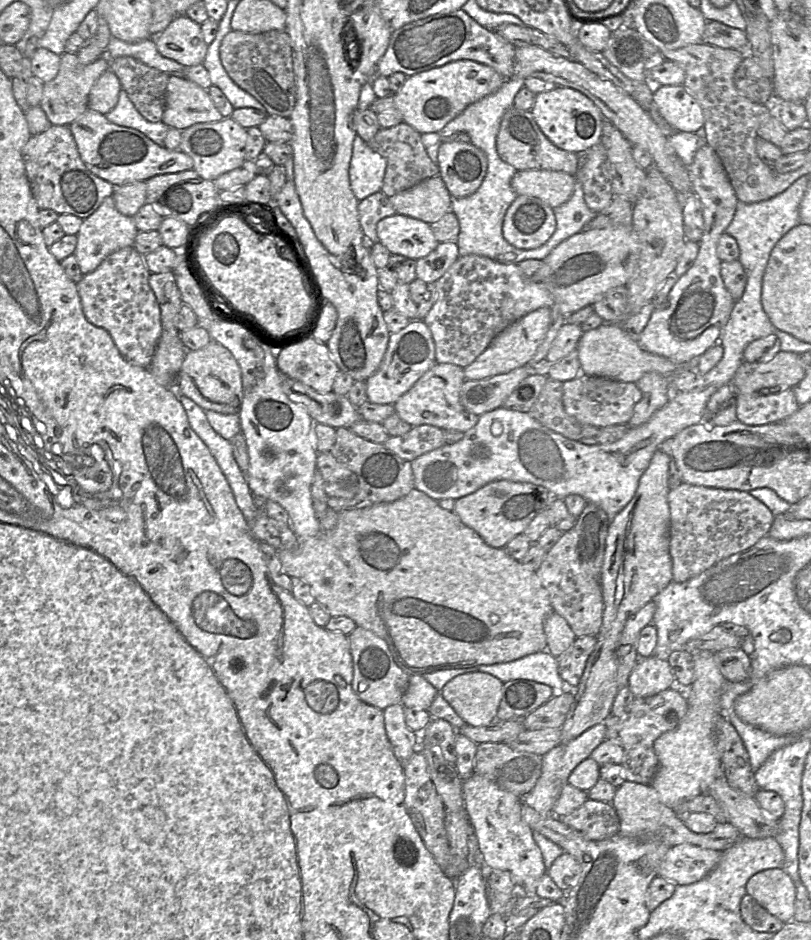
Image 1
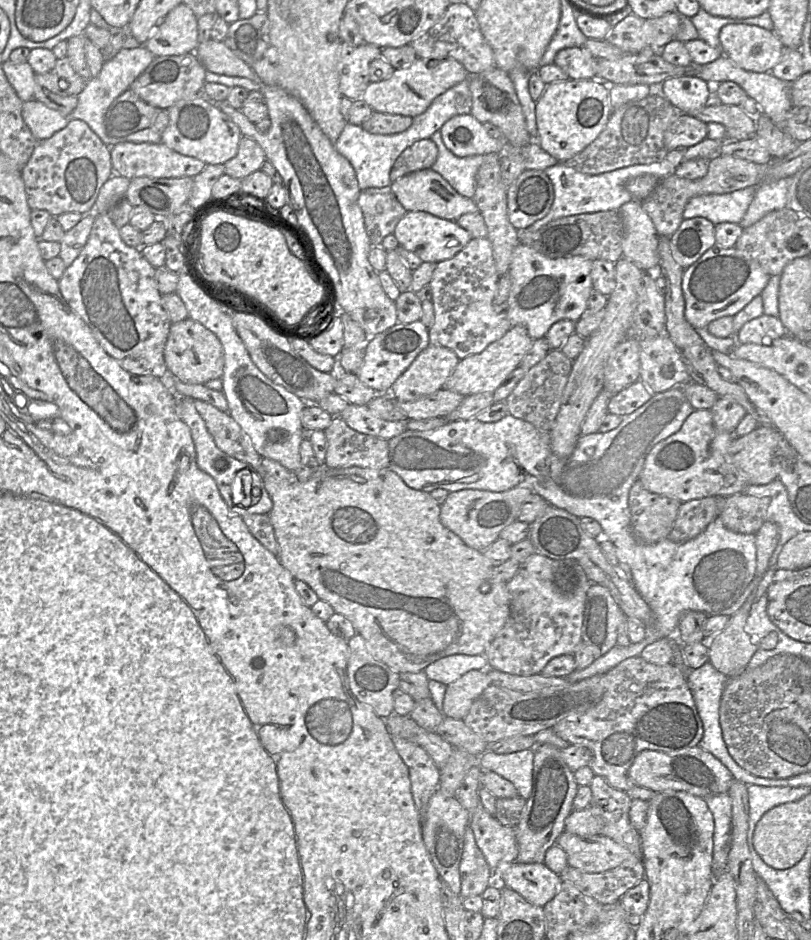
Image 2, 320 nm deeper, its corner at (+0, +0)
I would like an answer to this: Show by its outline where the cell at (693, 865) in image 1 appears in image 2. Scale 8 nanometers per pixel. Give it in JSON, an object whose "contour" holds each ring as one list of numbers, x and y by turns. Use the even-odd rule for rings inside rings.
{"contour":[[563,832,557,840,567,855,568,866,583,873,602,873,619,867,630,852,613,839,595,835,580,837]]}

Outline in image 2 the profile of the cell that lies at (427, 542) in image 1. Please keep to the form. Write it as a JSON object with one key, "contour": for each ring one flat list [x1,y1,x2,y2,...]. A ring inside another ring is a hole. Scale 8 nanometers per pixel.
{"contour":[[195,399,194,405,212,435,216,445,223,452,240,461,250,464,262,477,265,488,269,493,273,507,269,512,270,521,278,543,278,559,294,579,304,581,316,593,320,600,327,602,335,613,346,617,352,623,356,633,364,639,372,656,386,664,396,673,423,671,431,663,454,654,480,655,485,654,492,640,506,624,511,612,511,598,506,582,497,581,493,577,493,565,483,552,466,545,454,532,446,528,440,521,440,506,430,493,409,487,402,478,389,468,370,469,361,467,330,468,319,465,319,469,304,482,295,480,294,476,288,481,279,481,271,477,262,466,262,456,254,448,250,437,228,412,217,409,212,404],[483,582,489,582,491,589,487,593,480,591]]}

